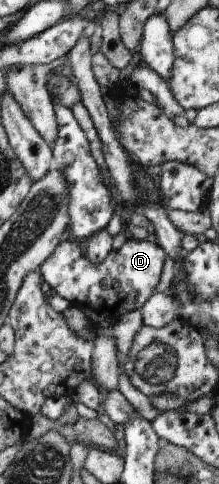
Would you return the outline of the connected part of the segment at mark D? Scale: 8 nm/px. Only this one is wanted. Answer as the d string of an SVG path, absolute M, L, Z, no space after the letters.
M127 238L120 248L108 252L106 260L103 260L104 264L98 264L96 268L102 272L102 282L112 282L112 288L118 288L126 294L124 298L128 298L130 292L132 310L140 310L144 302L154 294L153 290L157 286L165 257L164 250L153 239L143 241Z

